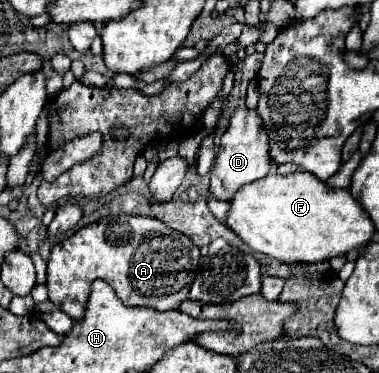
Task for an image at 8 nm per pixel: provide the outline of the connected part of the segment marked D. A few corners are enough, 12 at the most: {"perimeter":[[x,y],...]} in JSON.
{"perimeter":[[264,53],[245,59],[240,103],[210,169],[210,193],[230,201],[270,171],[266,123],[246,107]]}

